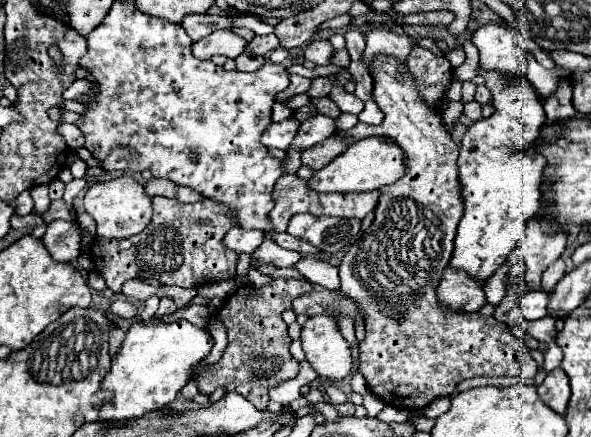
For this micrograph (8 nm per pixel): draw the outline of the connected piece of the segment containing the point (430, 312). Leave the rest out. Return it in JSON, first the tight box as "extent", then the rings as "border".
{"extent":[338,55,538,409],"border":[[[376,55],[370,65],[374,79],[374,101],[384,113],[384,121],[374,127],[358,123],[348,131],[338,131],[344,139],[358,141],[372,135],[386,135],[394,139],[408,155],[410,171],[392,185],[380,189],[380,203],[376,219],[370,229],[350,247],[340,263],[340,291],[350,297],[364,313],[366,337],[360,343],[358,371],[364,375],[368,389],[384,403],[400,409],[424,409],[438,397],[450,397],[454,387],[470,377],[516,377],[522,369],[538,369],[530,355],[530,349],[520,337],[512,333],[512,327],[496,321],[494,317],[482,317],[480,313],[462,313],[442,307],[436,299],[436,287],[442,271],[448,267],[454,251],[454,235],[460,223],[464,203],[458,181],[458,147],[450,139],[450,133],[442,125],[442,117],[434,111],[418,93],[414,75],[406,69],[406,63],[392,55]]]}

